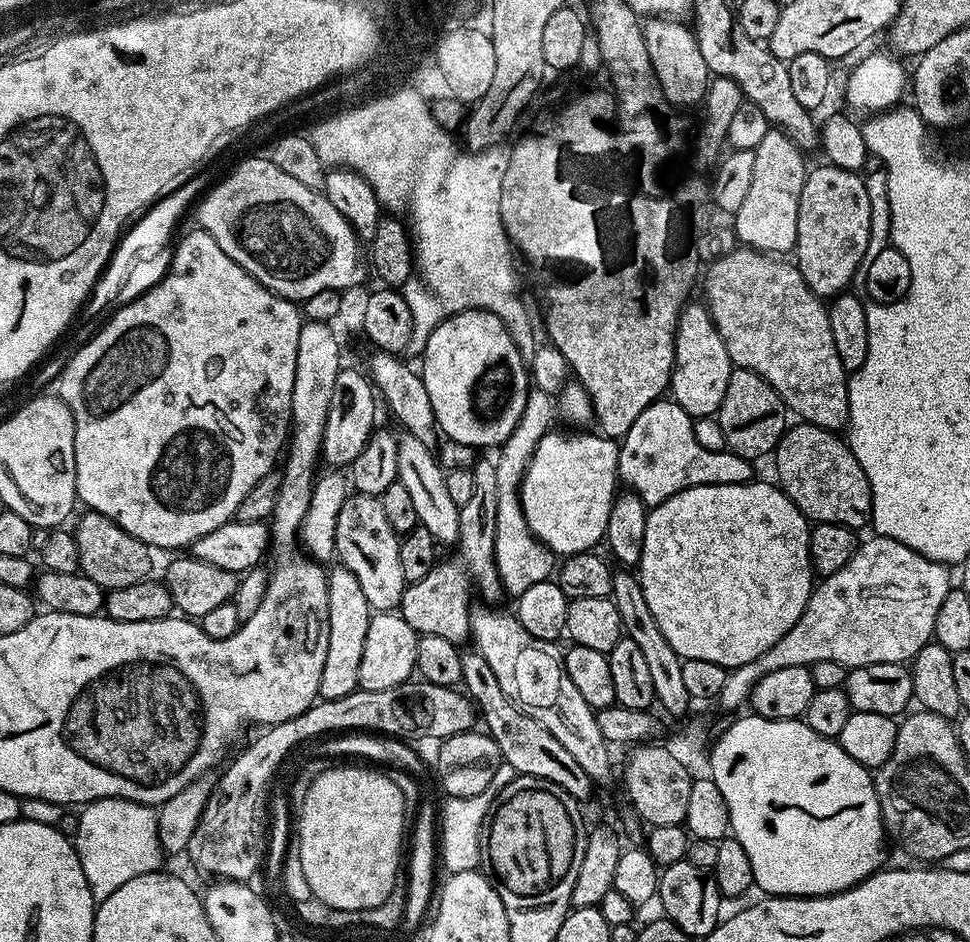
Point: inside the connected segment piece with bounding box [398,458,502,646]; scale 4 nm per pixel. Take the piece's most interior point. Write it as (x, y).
(441, 604)

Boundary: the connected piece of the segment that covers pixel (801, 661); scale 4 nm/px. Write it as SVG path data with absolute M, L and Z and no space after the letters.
M873 535L871 539L857 547L854 558L850 558L842 570L823 577L813 587L812 597L806 602L806 610L802 610L802 618L798 618L792 629L778 642L774 642L766 654L728 672L718 697L721 709L740 710L743 704L745 707L759 680L766 678L766 674L774 674L774 670L786 670L786 666L808 668L814 662L838 662L843 668L851 670L882 662L904 664L913 660L922 646L930 643L933 639L934 618L938 618L942 598L946 598L948 589L954 584L954 580L948 577L949 569L910 550L910 546L902 546L902 542L894 538Z

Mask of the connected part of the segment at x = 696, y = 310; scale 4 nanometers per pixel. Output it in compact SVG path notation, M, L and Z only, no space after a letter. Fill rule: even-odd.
M689 302L680 311L670 385L671 399L693 418L716 415L716 411L722 406L726 382L730 382L734 367L730 354L726 354L726 342L722 342L722 334L718 334L718 326L708 312L707 303L699 303Z

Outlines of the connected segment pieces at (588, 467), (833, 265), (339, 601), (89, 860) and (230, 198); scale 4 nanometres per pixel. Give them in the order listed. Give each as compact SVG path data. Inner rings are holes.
M549 430L538 442L530 466L520 483L520 505L536 538L557 557L591 552L606 534L612 503L618 495L620 446L615 439L595 431Z
M827 162L821 164L821 168L813 167L809 171L802 186L802 198L798 198L798 238L794 263L813 294L831 298L839 296L851 285L848 283L855 278L856 271L858 276L869 255L872 196L860 174L836 168Z
M343 566L328 572L328 641L326 662L322 662L320 696L326 700L342 698L360 687L358 666L362 666L362 649L366 646L366 630L373 615L372 607L366 602L366 593L358 578Z
M118 798L83 805L74 843L86 882L97 902L110 898L110 894L114 894L118 886L126 886L130 878L150 874L161 867L160 859L165 859L166 853L160 846L156 814L153 805Z
M270 158L241 159L195 208L196 216L200 219L199 227L208 232L210 238L214 238L214 242L218 242L218 246L222 246L222 250L230 254L234 262L238 262L238 266L245 268L255 280L277 296L302 302L322 290L340 292L364 280L366 260L360 257L362 241L356 237L350 222L346 222L346 218L342 218L342 214L330 206L323 191L310 190L310 186L302 186L302 182L290 178L290 174L282 174L282 170L278 170Z

